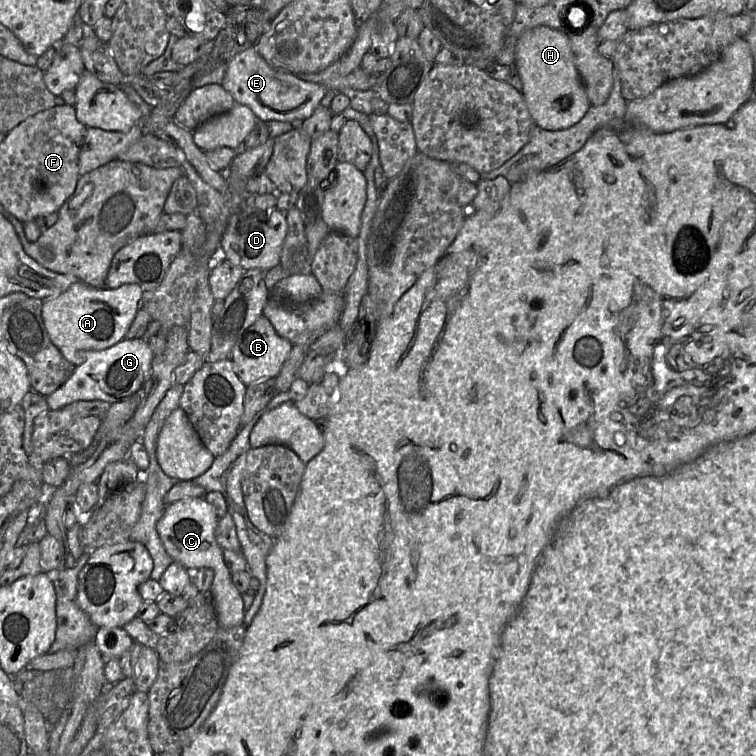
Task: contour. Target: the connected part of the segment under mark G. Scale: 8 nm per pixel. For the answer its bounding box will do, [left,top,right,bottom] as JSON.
[46,338,154,410]

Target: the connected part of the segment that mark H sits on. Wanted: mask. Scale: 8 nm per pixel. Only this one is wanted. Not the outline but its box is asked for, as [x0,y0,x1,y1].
[514,26,591,131]

